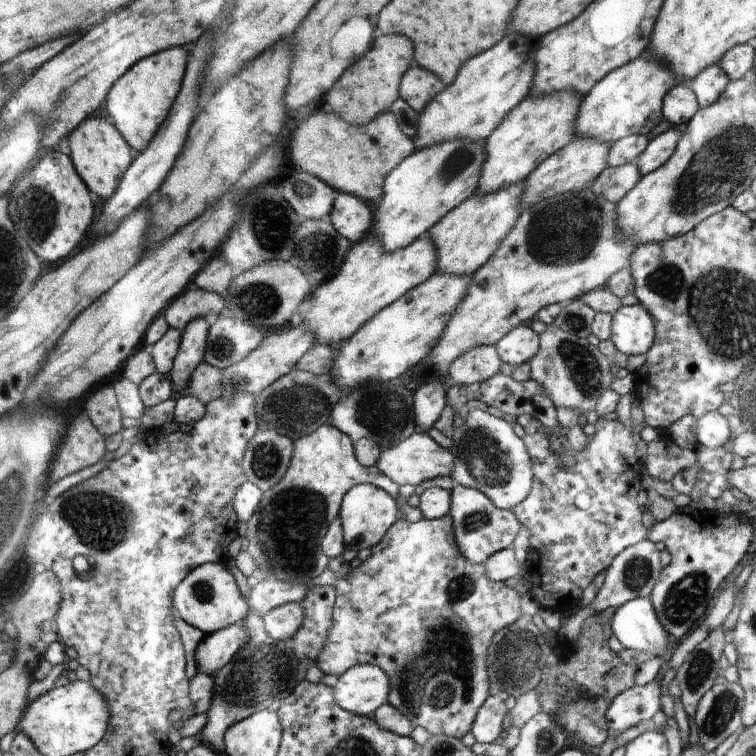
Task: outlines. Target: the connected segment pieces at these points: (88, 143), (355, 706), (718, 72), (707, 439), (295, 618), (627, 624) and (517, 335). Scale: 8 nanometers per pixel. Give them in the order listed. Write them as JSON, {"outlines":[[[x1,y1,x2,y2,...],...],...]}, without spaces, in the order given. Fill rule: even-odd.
{"outlines":[[[94,116,85,120,81,126,69,137,71,156,77,166,80,176,88,184,92,192,96,192,100,198,110,200,118,188,128,168,132,166,132,148,130,142,124,138,124,134,118,130,118,126,109,124,102,117]],[[356,665,338,677,334,697,346,711,368,716,386,700,390,690,388,680,386,672,377,665]],[[710,65,705,71,687,82,702,108,708,108,721,99,722,92,729,86,729,75,719,65]],[[707,412,697,418,697,438,699,444,706,448,722,448,730,440,731,428,726,415,717,412]],[[286,603,263,616,266,632,276,640,292,639,304,618,301,603]],[[648,597,630,600,617,608,613,618,614,636,625,649,638,652,658,652,664,654,664,648,672,639,660,626,658,617]],[[529,325,517,326,496,344,503,363,519,365,529,361,539,349,539,334]]]}

